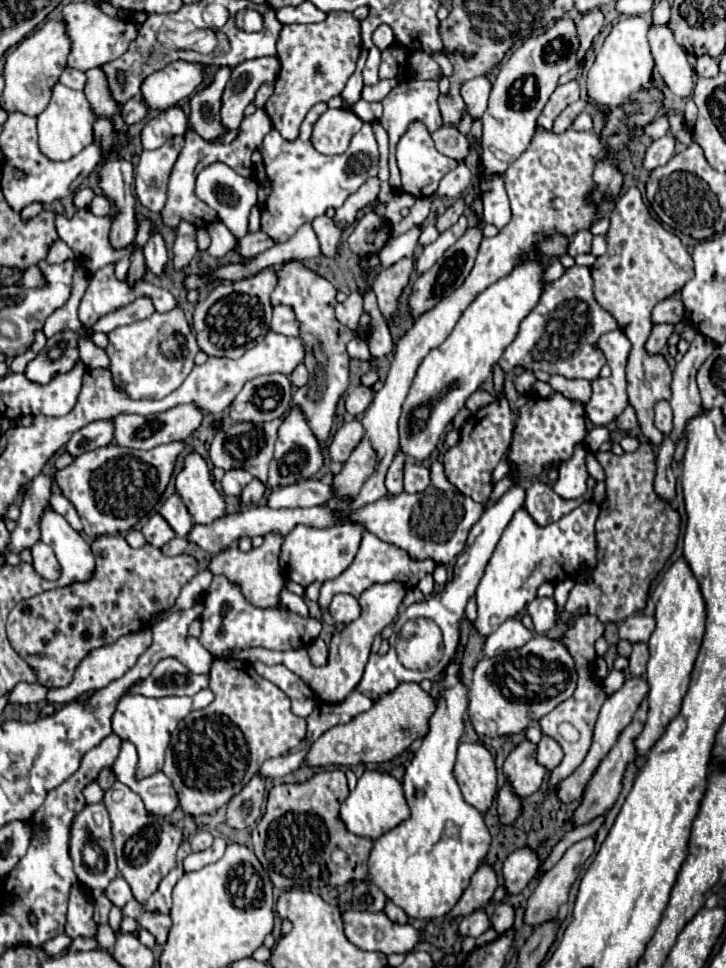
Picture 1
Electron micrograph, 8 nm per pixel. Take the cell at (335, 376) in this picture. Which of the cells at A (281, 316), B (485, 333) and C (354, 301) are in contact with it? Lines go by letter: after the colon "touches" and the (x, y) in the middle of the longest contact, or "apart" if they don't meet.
A: touches (293, 314)
B: apart
C: touches (339, 320)

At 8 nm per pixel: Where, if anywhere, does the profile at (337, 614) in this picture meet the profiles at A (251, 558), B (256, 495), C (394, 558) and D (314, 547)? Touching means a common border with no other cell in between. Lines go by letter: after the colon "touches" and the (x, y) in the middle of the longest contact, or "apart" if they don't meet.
A: apart
B: apart
C: touches (338, 594)
D: apart

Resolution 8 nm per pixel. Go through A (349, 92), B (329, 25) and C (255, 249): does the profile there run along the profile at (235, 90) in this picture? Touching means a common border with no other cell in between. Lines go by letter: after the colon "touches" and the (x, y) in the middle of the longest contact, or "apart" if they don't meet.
A: apart
B: touches (278, 68)
C: apart

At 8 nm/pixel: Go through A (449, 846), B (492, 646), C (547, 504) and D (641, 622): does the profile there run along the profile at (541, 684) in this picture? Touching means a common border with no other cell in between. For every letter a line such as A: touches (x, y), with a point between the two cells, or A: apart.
A: touches (467, 704)
B: touches (509, 650)
C: apart
D: apart

